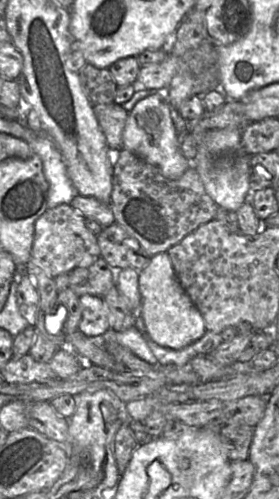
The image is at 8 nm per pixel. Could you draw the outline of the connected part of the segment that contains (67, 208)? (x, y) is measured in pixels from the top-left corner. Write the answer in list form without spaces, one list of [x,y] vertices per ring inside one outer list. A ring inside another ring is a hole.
[[[60,204],[47,209],[36,221],[33,246],[30,260],[42,268],[52,278],[64,273],[69,273],[77,267],[87,267],[101,256],[97,242],[97,235],[93,234],[85,225],[85,217],[70,204]]]

